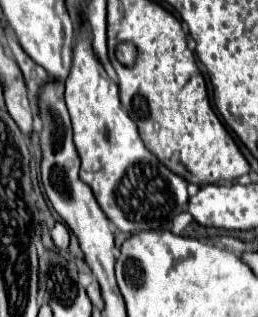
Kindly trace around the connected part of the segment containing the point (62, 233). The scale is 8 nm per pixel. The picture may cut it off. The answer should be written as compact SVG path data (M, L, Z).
M57 222L51 230L51 238L53 238L53 244L57 250L67 250L69 246L69 230L63 222Z

